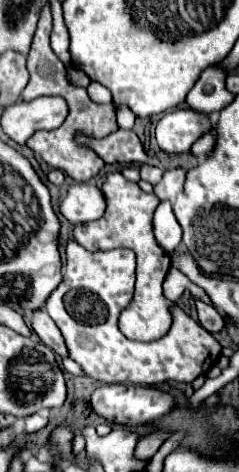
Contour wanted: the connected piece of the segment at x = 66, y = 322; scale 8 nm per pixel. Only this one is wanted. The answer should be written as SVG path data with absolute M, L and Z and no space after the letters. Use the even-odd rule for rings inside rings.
M70 241L66 247L66 265L64 265L64 281L46 301L46 311L62 331L66 339L66 347L70 357L96 381L104 383L132 383L132 385L158 385L164 381L178 381L178 383L192 383L198 375L204 375L220 355L220 343L202 329L196 321L192 321L180 307L172 309L172 327L162 339L152 343L140 343L126 339L118 329L118 315L122 309L128 307L134 293L134 269L136 257L130 249L110 249L110 251L86 251L76 241Z

